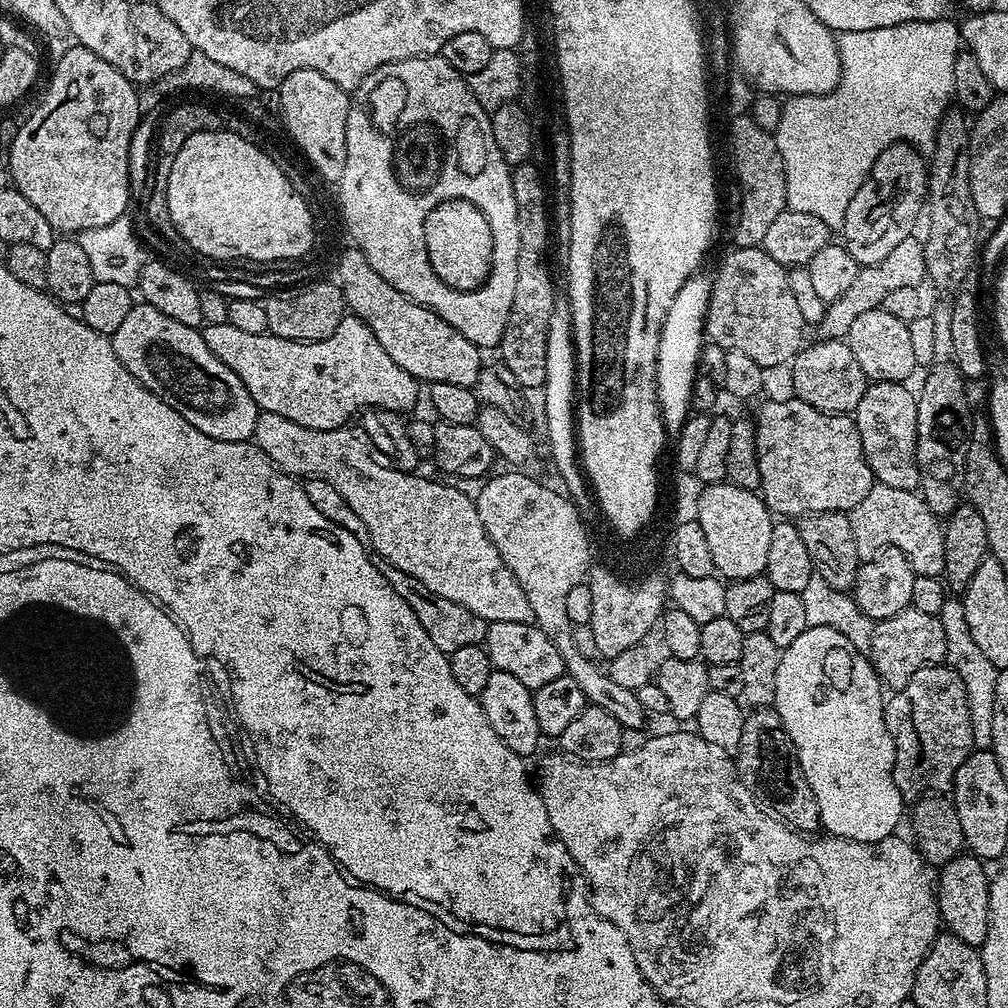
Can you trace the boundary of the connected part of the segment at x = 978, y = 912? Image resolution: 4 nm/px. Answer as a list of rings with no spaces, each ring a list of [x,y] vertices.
[[[971,854],[955,856],[939,869],[938,883],[935,885],[936,904],[940,907],[940,918],[943,927],[951,935],[966,942],[971,948],[979,949],[986,942],[990,926],[990,872],[987,872],[985,861]]]

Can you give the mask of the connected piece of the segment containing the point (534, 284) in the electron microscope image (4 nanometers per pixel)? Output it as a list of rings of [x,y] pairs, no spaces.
[[[529,162],[527,164],[517,164],[512,168],[512,185],[514,186],[514,206],[518,206],[518,282],[514,286],[514,302],[512,303],[512,313],[510,318],[506,322],[506,330],[502,334],[498,345],[499,363],[506,366],[506,370],[510,370],[510,374],[514,374],[514,378],[518,378],[521,389],[529,390],[528,388],[536,388],[536,390],[543,389],[546,382],[546,342],[547,331],[550,327],[550,316],[554,313],[555,300],[558,295],[558,289],[552,285],[552,276],[548,273],[548,238],[550,242],[550,192],[546,187],[544,189],[544,178],[546,182],[546,176],[539,172],[535,168],[535,163]]]

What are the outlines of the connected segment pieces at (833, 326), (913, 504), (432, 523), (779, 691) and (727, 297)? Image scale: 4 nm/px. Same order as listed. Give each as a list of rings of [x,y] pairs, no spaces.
[[[916,234],[902,238],[902,242],[898,242],[898,246],[894,246],[894,250],[890,250],[890,254],[882,258],[882,262],[863,265],[858,278],[854,278],[854,282],[842,293],[842,298],[825,307],[822,322],[815,325],[814,332],[817,332],[815,335],[822,340],[839,340],[847,337],[850,325],[859,316],[866,314],[866,310],[881,307],[884,299],[902,286],[920,288],[925,283],[927,275],[923,239]]]
[[[873,483],[870,494],[866,494],[866,498],[862,498],[862,502],[852,508],[850,519],[854,530],[854,546],[858,546],[861,561],[891,550],[900,552],[918,576],[944,576],[944,524],[941,517],[934,515],[926,506],[924,497],[915,491]]]
[[[261,412],[254,442],[288,476],[330,482],[330,486],[350,502],[350,510],[366,522],[366,530],[370,530],[371,551],[386,558],[390,566],[398,566],[398,570],[410,574],[410,578],[418,578],[426,590],[450,598],[450,602],[458,602],[458,606],[466,606],[470,614],[478,614],[478,618],[489,622],[533,623],[534,610],[530,610],[522,586],[518,586],[509,568],[504,567],[494,542],[490,542],[486,526],[482,526],[482,518],[478,518],[475,499],[448,484],[427,480],[416,472],[404,472],[395,464],[385,462],[367,436],[350,429],[345,426],[334,430],[310,430],[298,426],[298,422],[290,422],[290,418],[282,418],[282,414]]]
[[[826,626],[807,628],[802,634],[798,634],[798,638],[794,638],[794,642],[790,642],[788,648],[781,651],[778,674],[776,675],[776,702],[774,707],[776,713],[782,718],[782,726],[790,738],[798,762],[802,766],[802,774],[806,778],[806,782],[810,782],[810,790],[814,790],[814,798],[818,802],[818,810],[820,811],[820,828],[827,835],[837,836],[843,840],[873,844],[882,838],[893,835],[899,829],[896,827],[899,826],[900,819],[903,816],[905,819],[906,810],[904,814],[904,807],[906,807],[906,801],[892,777],[896,751],[894,750],[894,738],[890,738],[890,730],[886,726],[885,703],[886,692],[881,685],[880,677],[872,668],[871,659],[867,655],[859,653],[838,630],[828,629]]]
[[[735,247],[731,251],[713,275],[705,335],[711,343],[722,347],[726,352],[736,351],[749,356],[763,370],[770,370],[784,363],[787,365],[804,346],[806,331],[799,305],[791,293],[788,271],[775,262],[770,254],[766,254],[763,247]]]

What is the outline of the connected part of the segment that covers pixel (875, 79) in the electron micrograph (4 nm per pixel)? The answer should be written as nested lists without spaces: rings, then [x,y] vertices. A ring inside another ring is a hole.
[[[951,18],[942,20],[931,20],[930,22],[902,22],[898,26],[886,26],[878,30],[854,30],[853,32],[839,33],[836,45],[840,51],[840,62],[842,75],[840,85],[824,96],[793,96],[782,107],[782,118],[776,127],[775,138],[778,150],[782,154],[784,173],[786,174],[786,208],[790,212],[801,212],[802,214],[814,214],[814,218],[822,218],[830,230],[840,230],[844,227],[846,218],[846,206],[850,206],[850,200],[862,186],[862,182],[870,174],[874,162],[884,153],[891,144],[911,144],[921,154],[931,153],[936,144],[936,135],[940,129],[940,121],[944,113],[949,111],[954,100],[954,62],[956,55],[962,51],[960,44],[960,32]]]

